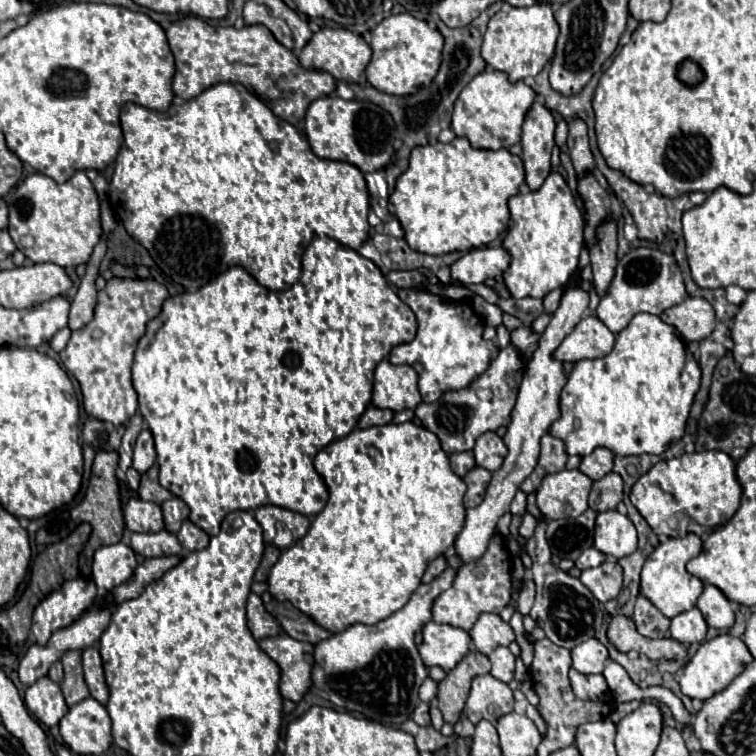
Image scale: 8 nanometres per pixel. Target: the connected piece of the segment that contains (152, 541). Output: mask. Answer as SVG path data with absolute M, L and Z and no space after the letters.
M170 531L158 533L132 533L132 549L144 557L182 555L182 545Z

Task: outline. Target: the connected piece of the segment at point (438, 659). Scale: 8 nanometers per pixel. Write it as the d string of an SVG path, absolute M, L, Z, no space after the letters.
M428 621L422 629L422 643L418 653L426 667L442 667L444 671L454 669L460 659L470 651L470 635L458 627L438 625Z

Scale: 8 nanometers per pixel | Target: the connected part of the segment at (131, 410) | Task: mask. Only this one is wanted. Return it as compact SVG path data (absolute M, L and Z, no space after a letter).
M112 277L106 287L98 291L92 321L72 331L66 349L60 351L62 363L80 383L86 413L112 425L124 425L138 411L138 399L130 379L134 349L146 331L146 323L162 311L166 297L168 289L154 279Z

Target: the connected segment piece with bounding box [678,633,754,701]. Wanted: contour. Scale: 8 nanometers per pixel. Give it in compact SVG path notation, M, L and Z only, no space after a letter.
M724 633L724 635L718 635L706 643L700 645L700 649L696 651L696 655L686 663L682 675L678 677L678 683L680 683L680 689L686 697L690 699L700 699L700 701L706 701L710 699L714 693L726 689L730 685L730 681L734 677L738 677L742 673L742 669L754 661L754 657L750 655L748 647L742 643L742 639L738 637L732 637L730 633Z

